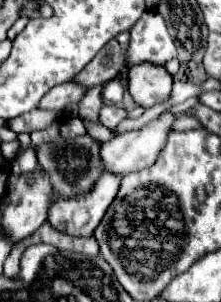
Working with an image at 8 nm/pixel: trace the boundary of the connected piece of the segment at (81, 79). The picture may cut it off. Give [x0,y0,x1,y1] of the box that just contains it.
[73,33,129,85]

